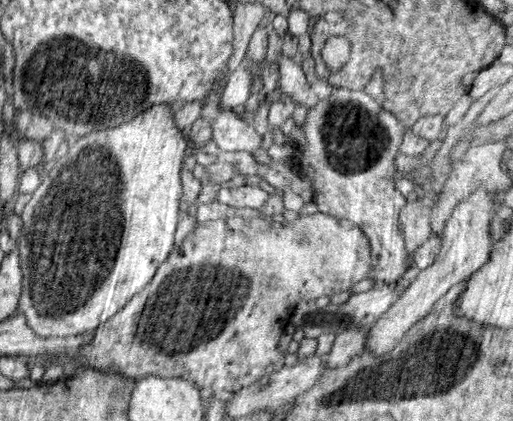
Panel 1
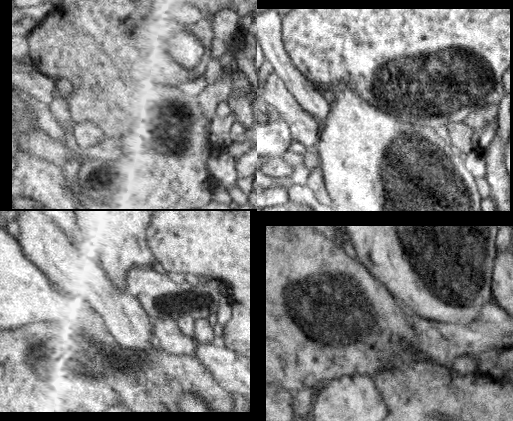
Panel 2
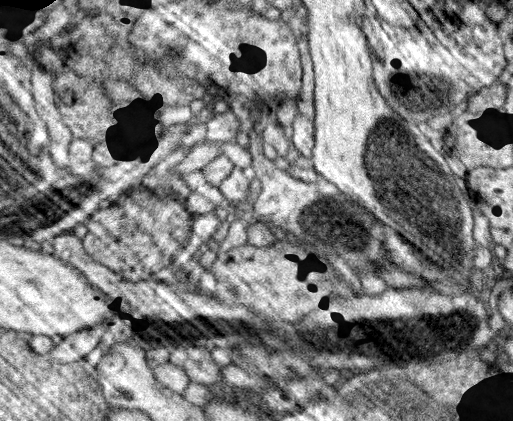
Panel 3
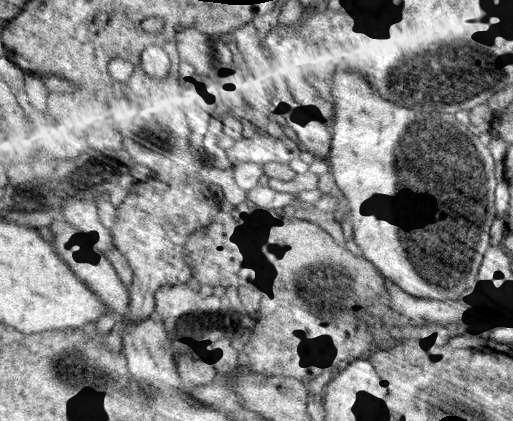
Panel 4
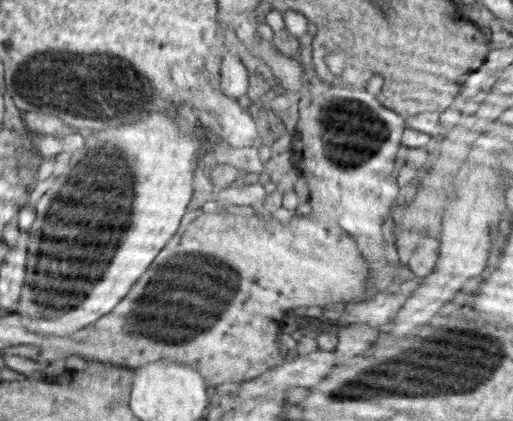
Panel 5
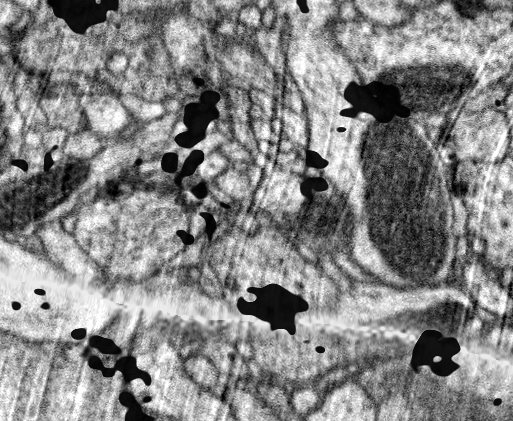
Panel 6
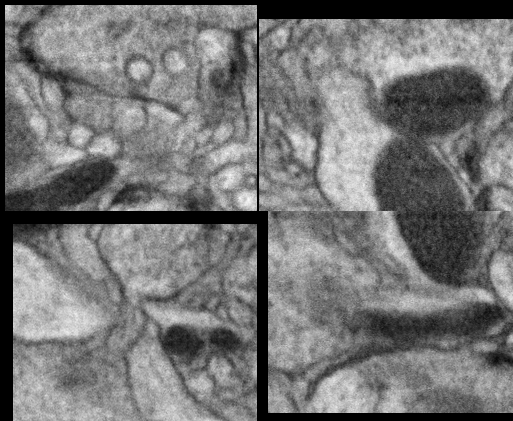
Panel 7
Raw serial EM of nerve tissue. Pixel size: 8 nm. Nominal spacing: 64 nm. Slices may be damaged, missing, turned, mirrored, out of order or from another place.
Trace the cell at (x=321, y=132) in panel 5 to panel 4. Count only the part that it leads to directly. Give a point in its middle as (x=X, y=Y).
(x=154, y=227)

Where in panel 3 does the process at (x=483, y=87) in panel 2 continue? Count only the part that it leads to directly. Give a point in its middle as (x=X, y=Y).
(x=420, y=76)

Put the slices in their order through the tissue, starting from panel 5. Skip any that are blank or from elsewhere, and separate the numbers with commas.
5, 1, 2, 4, 7, 6, 3

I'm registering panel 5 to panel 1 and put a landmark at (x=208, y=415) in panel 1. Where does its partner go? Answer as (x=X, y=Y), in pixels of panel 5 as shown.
(x=211, y=406)

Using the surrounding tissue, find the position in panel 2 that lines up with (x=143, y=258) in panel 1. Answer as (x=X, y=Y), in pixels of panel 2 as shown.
(x=381, y=257)

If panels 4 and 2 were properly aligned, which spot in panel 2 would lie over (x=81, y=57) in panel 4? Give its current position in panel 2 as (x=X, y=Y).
(x=106, y=62)

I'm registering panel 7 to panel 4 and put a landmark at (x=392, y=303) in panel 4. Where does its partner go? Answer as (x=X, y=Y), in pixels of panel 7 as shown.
(x=396, y=304)

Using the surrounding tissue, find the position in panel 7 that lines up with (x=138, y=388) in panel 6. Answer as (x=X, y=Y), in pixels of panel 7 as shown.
(x=139, y=400)

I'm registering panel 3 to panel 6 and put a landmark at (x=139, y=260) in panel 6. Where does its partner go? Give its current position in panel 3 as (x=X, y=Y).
(x=137, y=267)

